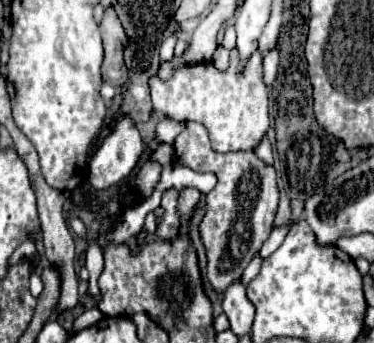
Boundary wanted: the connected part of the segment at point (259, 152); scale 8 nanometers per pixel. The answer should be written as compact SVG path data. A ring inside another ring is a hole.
M264 137L264 139L262 139L260 147L256 149L256 157L258 157L260 161L266 161L266 165L272 165L272 163L274 163L274 157L272 157L272 147L270 147L268 137Z

